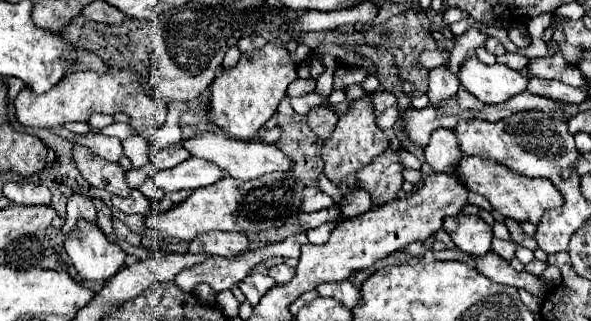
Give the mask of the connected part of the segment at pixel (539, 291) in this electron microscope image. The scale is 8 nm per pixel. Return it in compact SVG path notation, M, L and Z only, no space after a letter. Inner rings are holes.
M489 250L489 252L487 252L485 256L481 256L481 258L475 258L475 256L473 256L473 260L475 260L477 270L479 270L483 276L491 278L493 282L507 284L507 286L515 286L515 288L525 288L525 290L533 292L535 296L539 296L539 298L543 298L545 292L547 292L547 284L545 284L541 278L531 276L531 274L527 274L527 272L517 272L517 270L513 270L513 268L509 266L509 262L503 260L503 258L499 258L493 250Z

